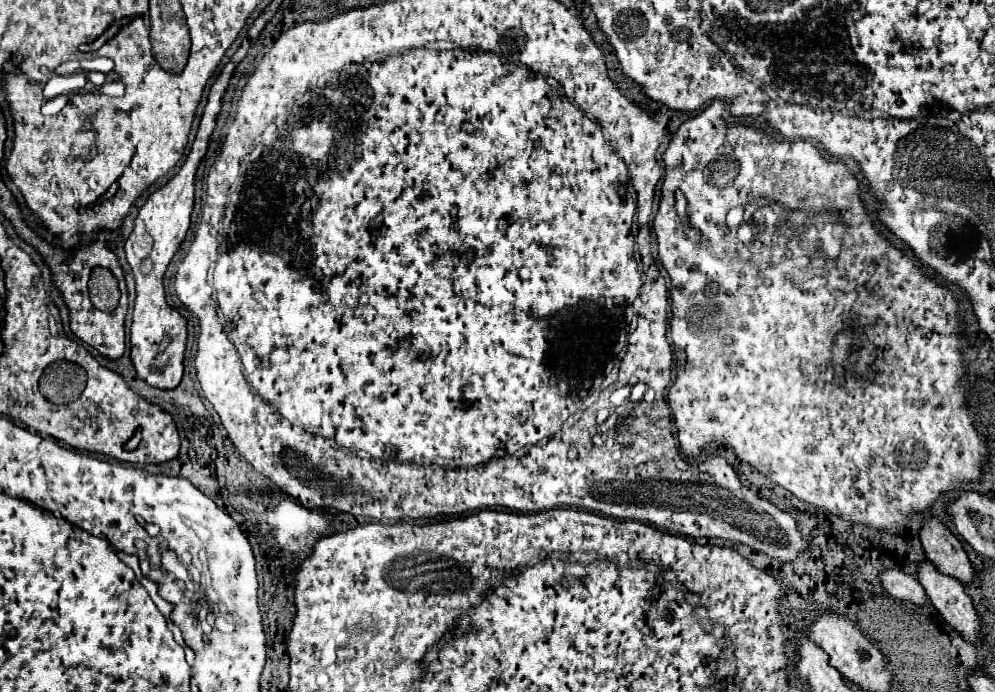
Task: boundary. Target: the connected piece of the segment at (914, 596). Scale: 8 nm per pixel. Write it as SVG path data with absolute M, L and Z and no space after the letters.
M884 569L880 573L880 583L896 599L912 601L916 605L924 605L928 601L924 587L918 583L918 579L912 575L906 575L900 569Z

